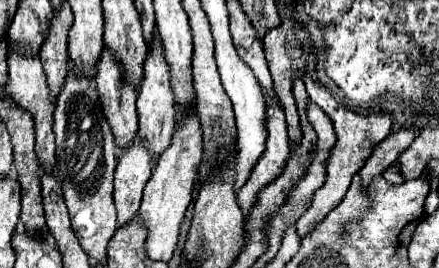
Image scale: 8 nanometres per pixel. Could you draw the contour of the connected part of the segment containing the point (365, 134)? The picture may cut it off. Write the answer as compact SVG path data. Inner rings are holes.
M304 76L304 84L310 94L310 100L314 104L318 104L322 110L326 110L326 114L334 120L334 130L336 130L338 140L336 140L336 146L328 160L328 168L326 168L328 176L326 176L324 186L320 190L316 190L314 200L310 202L310 208L296 222L298 238L304 238L304 234L308 234L308 230L312 230L312 226L316 226L316 222L320 222L320 218L324 218L324 214L328 214L328 210L332 210L332 206L336 206L336 202L340 202L340 198L344 198L344 194L352 182L352 176L360 170L360 166L364 166L364 160L368 160L368 154L372 154L374 146L390 134L390 126L392 126L392 118L388 114L374 114L374 116L354 114L354 112L338 106L338 102L332 98L332 94L322 84L312 82L308 76Z

